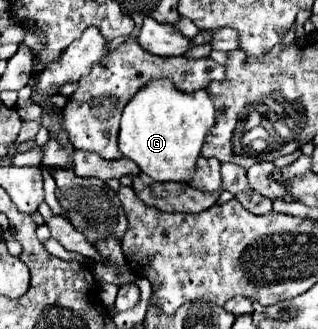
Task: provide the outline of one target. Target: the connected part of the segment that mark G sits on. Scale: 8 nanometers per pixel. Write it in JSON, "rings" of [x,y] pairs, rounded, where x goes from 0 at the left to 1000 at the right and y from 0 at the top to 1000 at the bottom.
{"rings":[[[469,246],[387,331],[374,459],[487,550],[588,550],[613,526],[613,489],[670,374],[676,331],[645,271],[575,283],[550,271],[544,246]]]}

